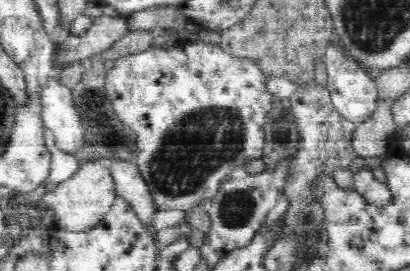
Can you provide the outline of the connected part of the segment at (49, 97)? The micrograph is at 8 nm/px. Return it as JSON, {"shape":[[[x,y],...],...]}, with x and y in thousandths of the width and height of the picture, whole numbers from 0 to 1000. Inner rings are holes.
{"shape":[[[127,284],[102,380],[105,454],[129,491],[134,542],[193,583],[212,535],[210,476],[178,384],[178,339]]]}

